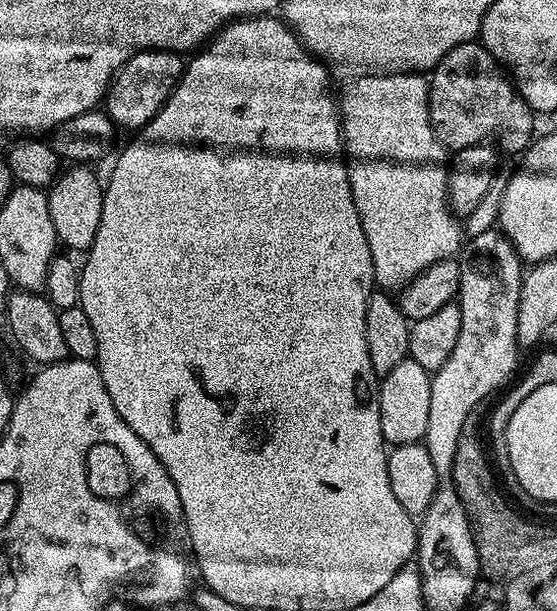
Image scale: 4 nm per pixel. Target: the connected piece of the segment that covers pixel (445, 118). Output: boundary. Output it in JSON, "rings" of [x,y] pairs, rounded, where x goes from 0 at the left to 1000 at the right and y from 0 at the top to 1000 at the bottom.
{"rings":[[[860,69],[815,75],[786,101],[768,134],[768,172],[779,219],[806,245],[867,236],[892,223],[899,244],[934,252],[959,227],[964,191],[955,175],[935,160],[907,113]]]}

